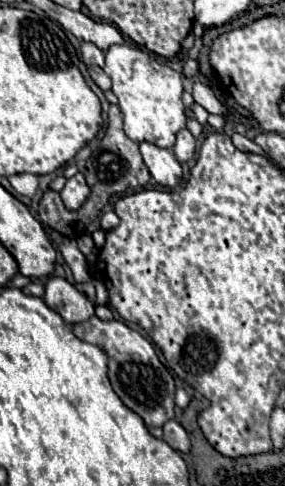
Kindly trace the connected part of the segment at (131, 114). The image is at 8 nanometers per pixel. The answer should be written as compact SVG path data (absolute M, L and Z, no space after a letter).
M115 45L105 53L103 71L113 81L113 93L119 99L119 109L125 119L125 133L135 143L153 143L157 147L171 149L175 145L175 135L185 127L183 113L183 85L181 73L159 63L155 57L145 53L139 47Z

